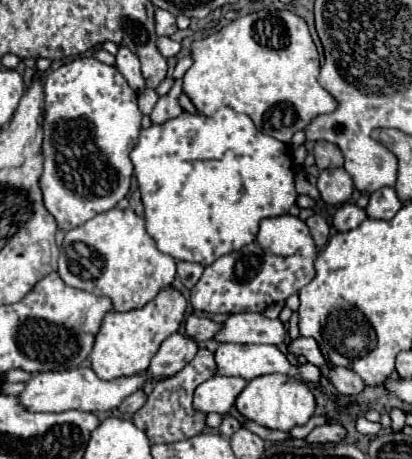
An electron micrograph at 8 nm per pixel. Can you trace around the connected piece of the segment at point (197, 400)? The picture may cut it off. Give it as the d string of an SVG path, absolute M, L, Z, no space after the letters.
M213 376L195 388L193 408L199 412L227 414L235 404L235 398L245 388L245 380L233 376Z

